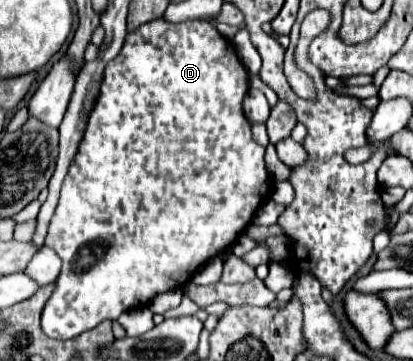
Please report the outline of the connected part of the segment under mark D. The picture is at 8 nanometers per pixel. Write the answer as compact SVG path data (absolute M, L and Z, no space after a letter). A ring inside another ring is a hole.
M154 19L138 29L126 33L122 51L116 59L112 59L102 77L100 93L94 103L94 109L88 119L88 127L84 133L84 139L78 147L78 153L74 155L70 169L66 173L66 179L62 183L60 201L54 211L54 217L48 227L48 235L44 245L54 249L58 257L62 259L62 271L54 283L54 293L44 305L42 311L42 329L48 337L54 339L72 339L88 329L94 329L98 323L106 319L118 319L126 309L132 309L134 305L148 305L152 297L158 293L180 289L192 279L192 273L198 269L198 265L206 263L212 255L226 249L230 243L238 239L238 235L252 223L252 217L258 209L258 205L268 197L272 179L264 165L264 147L258 145L252 139L250 123L244 117L242 111L242 99L248 91L248 71L240 63L236 49L230 39L222 37L212 23L206 21L182 21L182 23L170 23L166 19Z

